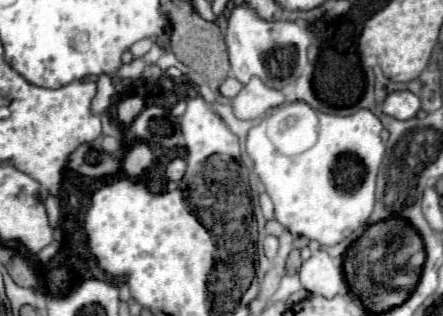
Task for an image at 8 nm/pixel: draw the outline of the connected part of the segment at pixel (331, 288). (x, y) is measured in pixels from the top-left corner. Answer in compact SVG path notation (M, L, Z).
M324 249L316 251L308 261L302 263L300 283L304 285L306 291L314 295L322 295L326 299L346 289L340 261L332 259Z

